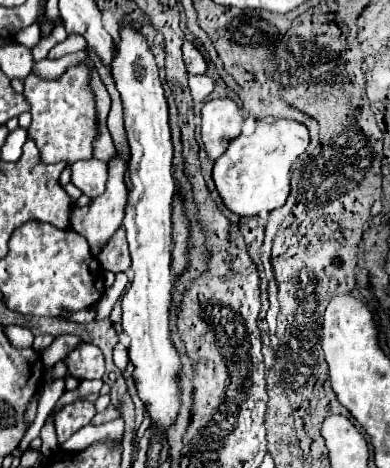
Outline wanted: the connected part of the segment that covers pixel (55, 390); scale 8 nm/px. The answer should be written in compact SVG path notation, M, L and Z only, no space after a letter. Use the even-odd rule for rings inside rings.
M63 379L54 380L43 386L36 418L19 445L26 445L26 448L28 448L30 441L39 437L42 426L64 391L66 391L66 386Z

